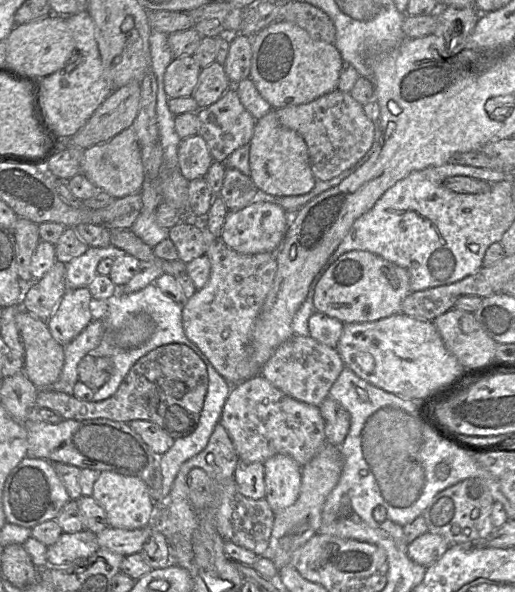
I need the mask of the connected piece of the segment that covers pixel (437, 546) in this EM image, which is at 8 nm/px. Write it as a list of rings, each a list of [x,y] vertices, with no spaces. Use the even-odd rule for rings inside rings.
[[[426,532],[408,544],[409,558],[426,568],[435,563],[448,549],[450,543],[438,534]]]

